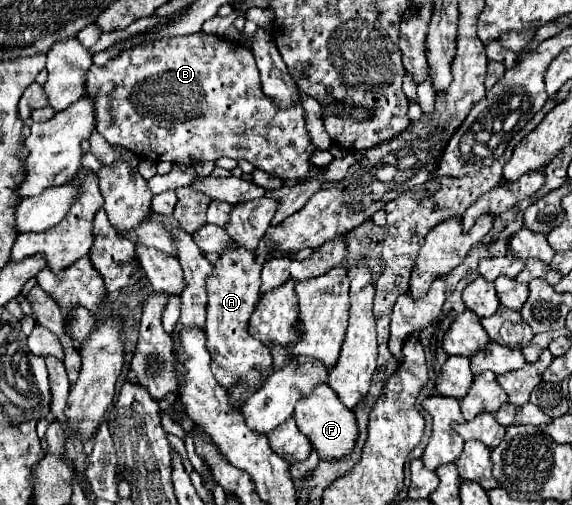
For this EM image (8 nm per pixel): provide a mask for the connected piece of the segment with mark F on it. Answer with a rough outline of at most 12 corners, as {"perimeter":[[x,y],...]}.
{"perimeter":[[328,385],[296,405],[298,429],[324,461],[346,459],[358,423]]}

